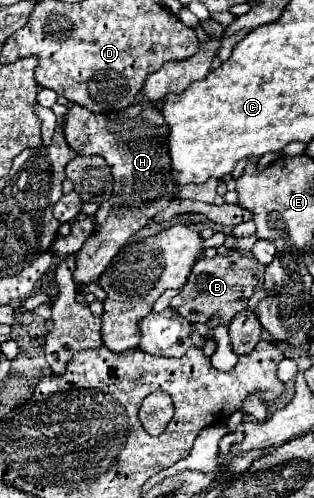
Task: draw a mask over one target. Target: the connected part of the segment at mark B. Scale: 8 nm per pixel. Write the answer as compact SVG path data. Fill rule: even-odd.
M231 250L229 254L217 254L215 258L199 260L181 292L171 300L171 308L175 308L185 320L193 324L207 324L215 328L219 324L229 324L233 316L245 310L249 296L255 292L259 284L259 262L253 256L245 256L239 250Z

